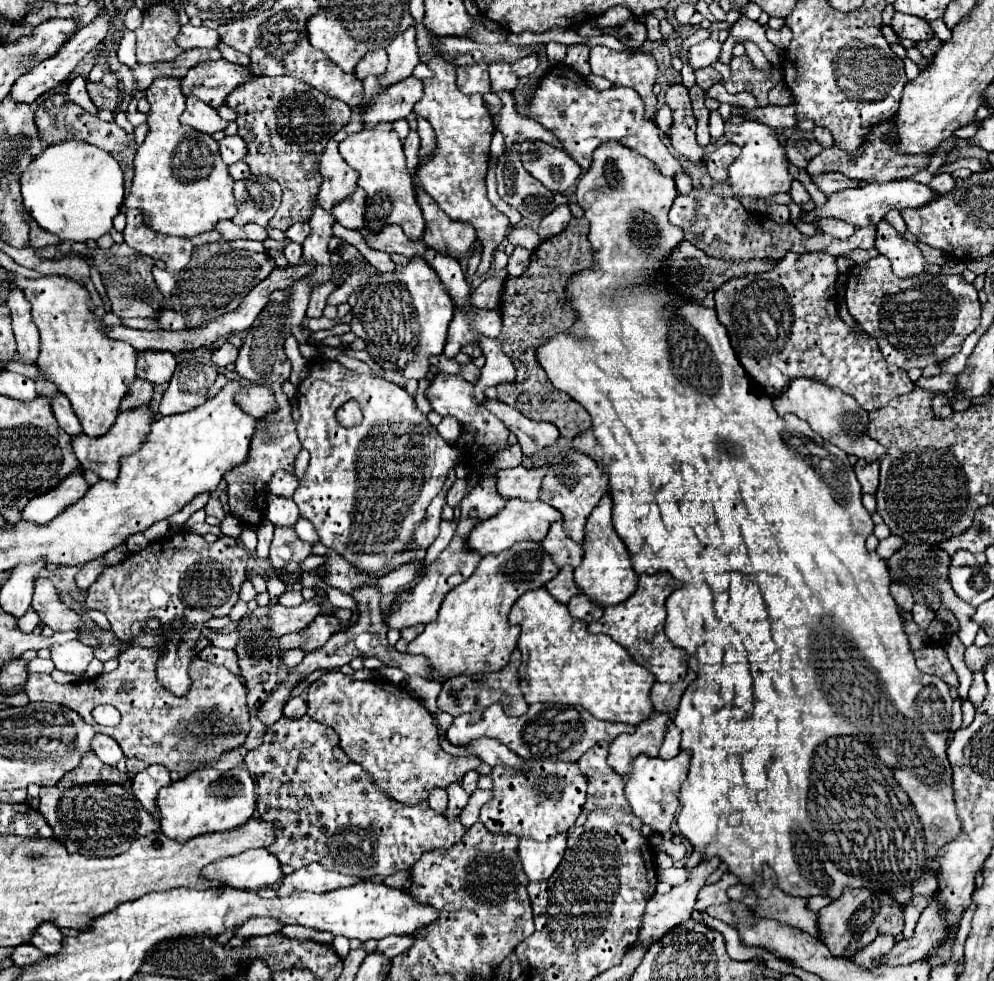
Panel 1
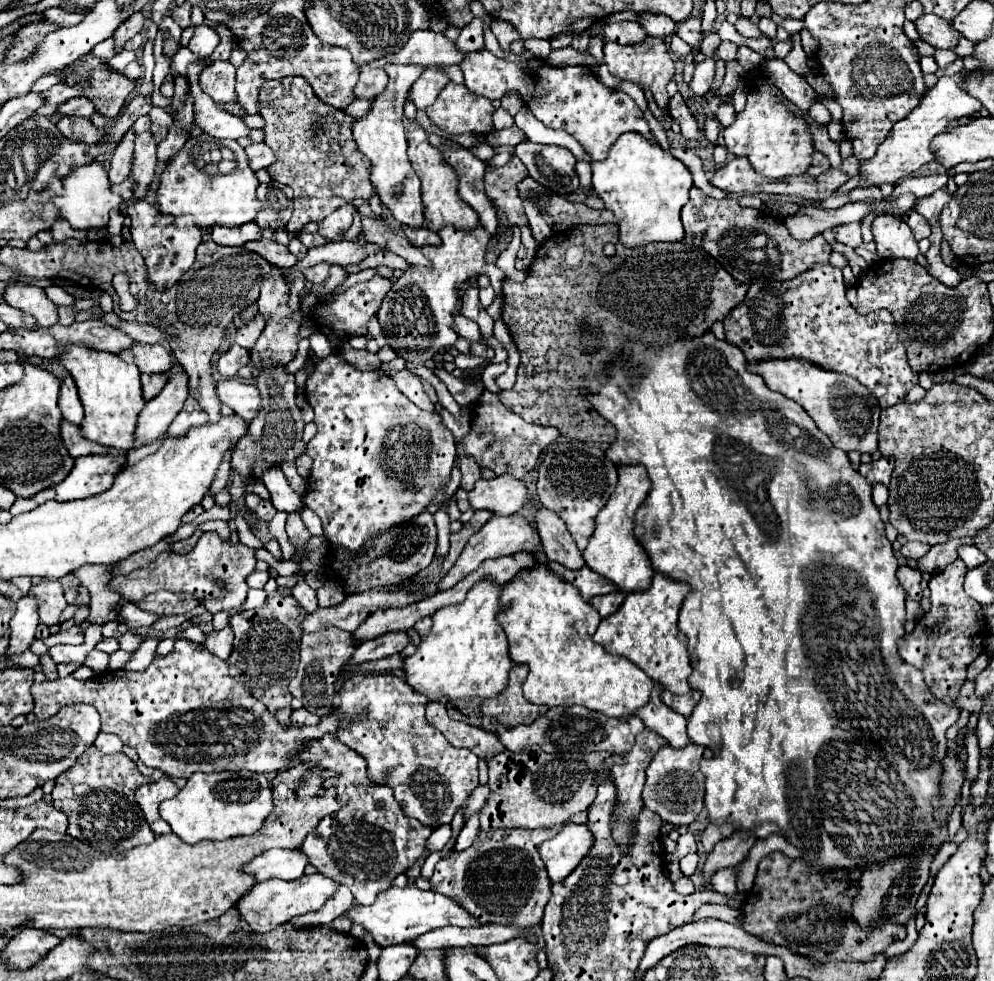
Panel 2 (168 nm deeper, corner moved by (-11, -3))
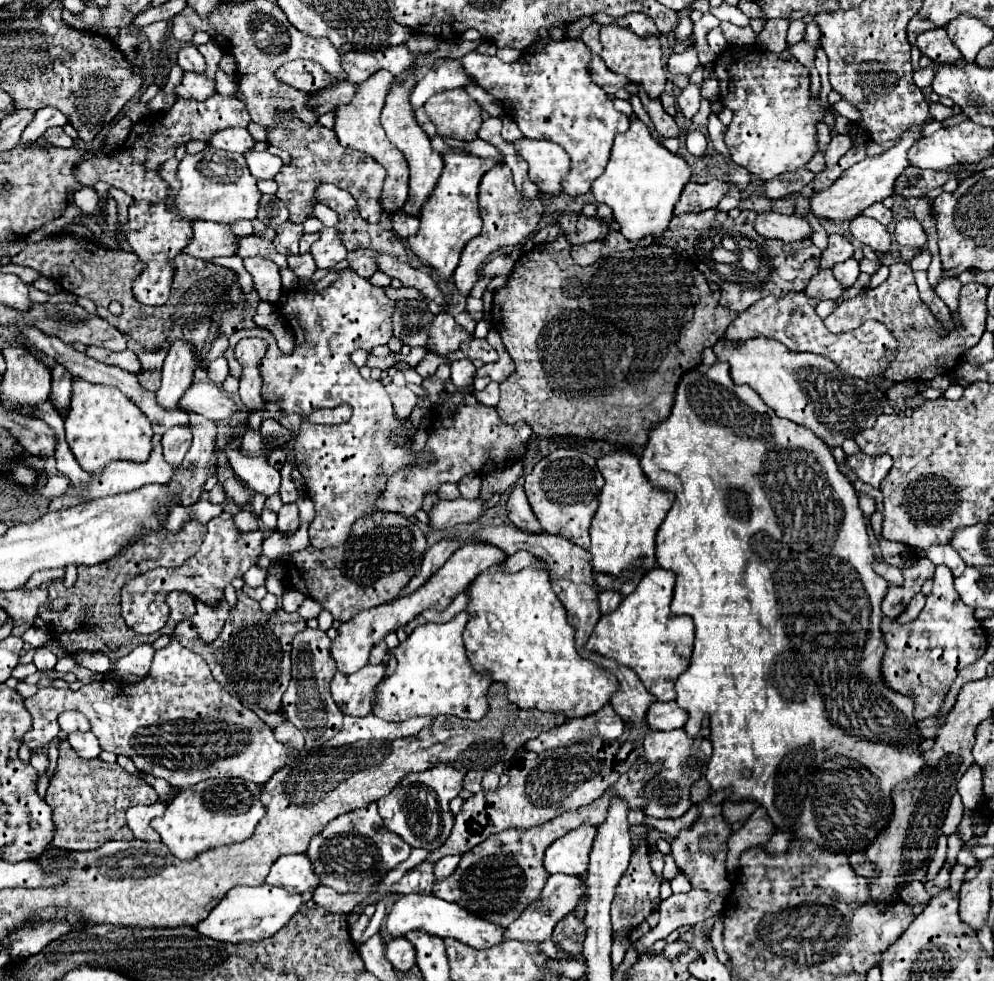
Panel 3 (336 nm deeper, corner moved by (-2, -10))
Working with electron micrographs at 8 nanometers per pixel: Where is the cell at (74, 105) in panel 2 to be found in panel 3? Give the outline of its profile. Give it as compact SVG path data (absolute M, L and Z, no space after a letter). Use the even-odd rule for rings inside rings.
M44 107L44 109L40 109L40 111L36 111L36 117L34 117L34 121L24 129L24 133L22 133L22 139L20 139L20 143L26 143L26 145L30 145L32 141L36 141L48 127L54 127L54 125L58 125L58 127L64 127L68 123L68 119L58 111L58 109L52 109L52 107Z

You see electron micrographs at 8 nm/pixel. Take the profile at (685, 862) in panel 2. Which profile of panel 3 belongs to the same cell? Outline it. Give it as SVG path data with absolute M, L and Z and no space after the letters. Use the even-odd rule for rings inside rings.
M682 871L670 881L670 885L672 885L672 891L674 891L674 893L688 893L688 891L692 889L688 877L686 877Z

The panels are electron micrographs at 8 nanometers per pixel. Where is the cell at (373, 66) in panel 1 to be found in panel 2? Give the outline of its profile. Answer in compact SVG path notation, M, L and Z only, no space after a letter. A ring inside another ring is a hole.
M361 66L361 76L359 82L355 84L353 92L355 98L375 98L383 88L387 86L387 74L383 68L371 68L371 66Z

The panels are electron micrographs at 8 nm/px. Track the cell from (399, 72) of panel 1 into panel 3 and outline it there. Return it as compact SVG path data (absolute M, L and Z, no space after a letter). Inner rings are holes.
M384 69L376 71L370 79L366 79L362 85L358 85L358 93L348 105L340 105L336 109L336 123L334 123L334 131L336 131L342 147L358 149L358 151L370 155L386 169L386 183L384 183L382 197L380 197L384 213L400 211L408 199L408 165L406 165L406 159L388 141L388 137L380 125L380 111L384 107L384 101L386 101L390 87L392 87L392 81L394 81L394 75L390 75L390 71L384 71Z

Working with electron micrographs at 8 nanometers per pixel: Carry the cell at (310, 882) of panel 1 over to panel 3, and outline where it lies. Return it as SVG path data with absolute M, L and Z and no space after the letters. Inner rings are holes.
M258 885L258 887L234 887L212 911L210 911L210 915L204 919L204 921L200 921L198 925L194 925L194 927L198 927L198 931L202 933L202 935L206 935L206 937L210 937L210 939L218 939L218 941L228 941L228 943L242 943L242 941L262 941L262 939L266 939L266 937L272 937L276 931L280 931L298 911L300 911L300 907L304 905L304 899L302 899L302 895L300 893L288 893L286 889L280 889L280 887L272 887L272 885Z

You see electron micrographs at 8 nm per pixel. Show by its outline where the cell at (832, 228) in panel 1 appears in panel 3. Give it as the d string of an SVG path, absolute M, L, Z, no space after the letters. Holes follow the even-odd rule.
M832 233L828 235L828 249L822 251L822 267L832 267L834 263L840 263L840 261L846 261L850 259L854 253L854 247L848 239L844 239L842 235L838 233Z

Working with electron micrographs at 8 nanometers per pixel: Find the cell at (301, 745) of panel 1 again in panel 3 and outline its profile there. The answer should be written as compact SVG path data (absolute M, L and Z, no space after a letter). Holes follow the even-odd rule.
M370 803L362 809L354 809L330 821L322 829L322 833L314 835L306 851L306 857L312 861L320 885L332 887L338 893L354 893L360 889L374 887L388 871L392 871L396 865L408 859L410 851L410 845L402 841L400 835L394 835L382 825L378 805Z

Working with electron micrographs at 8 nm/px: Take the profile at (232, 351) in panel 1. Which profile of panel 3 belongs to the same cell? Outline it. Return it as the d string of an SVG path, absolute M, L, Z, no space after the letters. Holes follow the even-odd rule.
M224 357L214 359L214 361L208 365L206 373L208 373L208 379L210 379L212 383L222 385L222 383L224 383L224 379L228 377L228 361L226 361Z

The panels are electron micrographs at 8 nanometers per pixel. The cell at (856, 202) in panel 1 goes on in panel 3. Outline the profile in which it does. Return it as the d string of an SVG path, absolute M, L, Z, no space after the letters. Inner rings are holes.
M760 213L756 223L756 231L766 239L780 241L802 241L812 235L812 227L804 217L798 215L780 215L780 213Z

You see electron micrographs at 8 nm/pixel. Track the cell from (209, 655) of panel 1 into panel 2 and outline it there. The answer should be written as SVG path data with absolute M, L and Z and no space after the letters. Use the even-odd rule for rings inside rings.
M225 626L223 630L213 630L211 634L205 636L203 644L209 652L219 656L221 660L227 660L227 656L231 654L231 648L233 648L233 630L231 630L231 626Z

